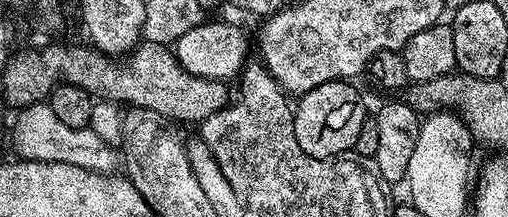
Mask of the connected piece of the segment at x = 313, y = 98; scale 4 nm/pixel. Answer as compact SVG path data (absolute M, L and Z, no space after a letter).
M345 79L329 80L297 97L294 129L300 150L312 158L329 160L341 157L358 140L366 124L366 104L362 96Z

